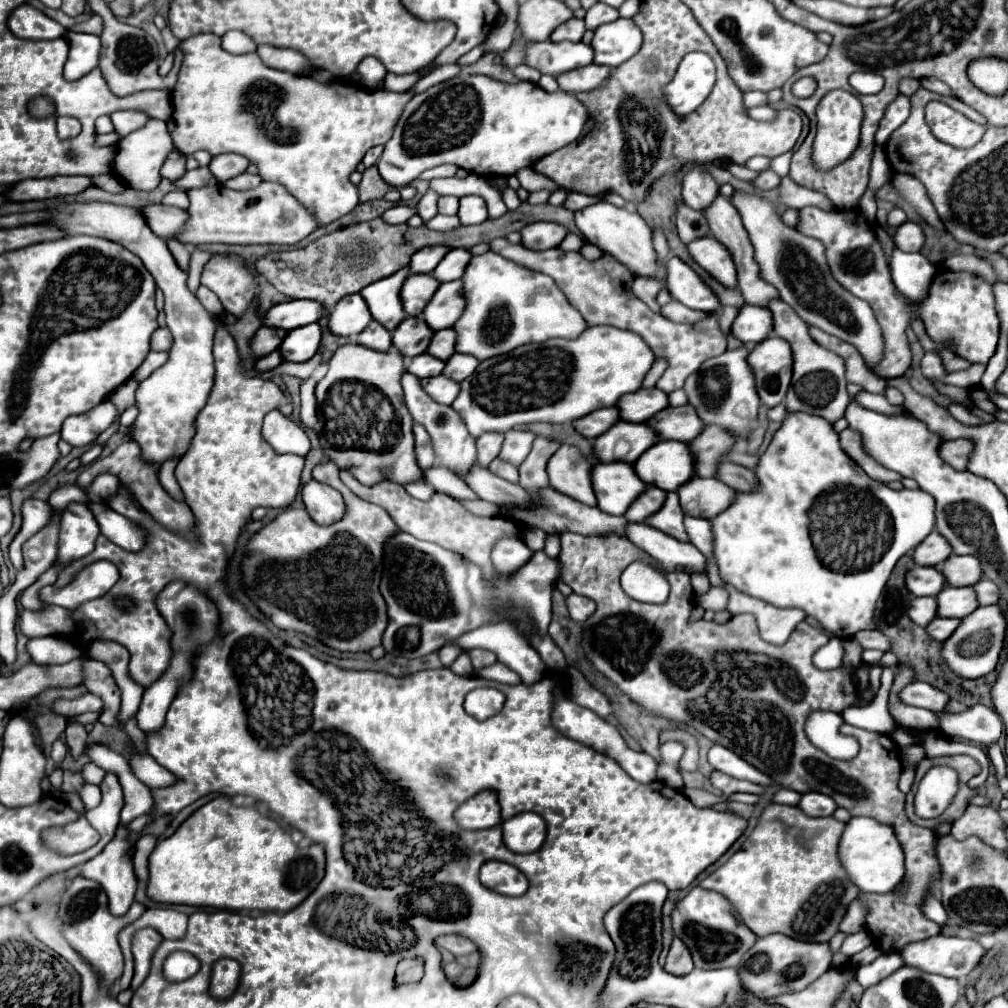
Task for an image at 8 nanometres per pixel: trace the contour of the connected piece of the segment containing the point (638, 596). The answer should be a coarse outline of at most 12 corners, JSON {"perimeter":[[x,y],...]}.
{"perimeter":[[646,563],[622,573],[622,589],[636,601],[664,603],[668,581]]}

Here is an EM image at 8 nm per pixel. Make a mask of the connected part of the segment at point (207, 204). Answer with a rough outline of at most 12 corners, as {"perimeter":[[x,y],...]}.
{"perimeter":[[284,187],[186,191],[190,245],[294,245],[316,221]]}

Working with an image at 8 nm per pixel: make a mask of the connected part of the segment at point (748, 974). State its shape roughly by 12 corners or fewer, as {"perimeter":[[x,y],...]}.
{"perimeter":[[756,939],[738,965],[754,995],[796,993],[830,967],[826,943]]}

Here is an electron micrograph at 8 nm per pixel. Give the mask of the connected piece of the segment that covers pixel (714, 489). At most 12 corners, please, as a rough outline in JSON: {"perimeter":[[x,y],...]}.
{"perimeter":[[692,477],[678,489],[684,515],[712,519],[734,489]]}

